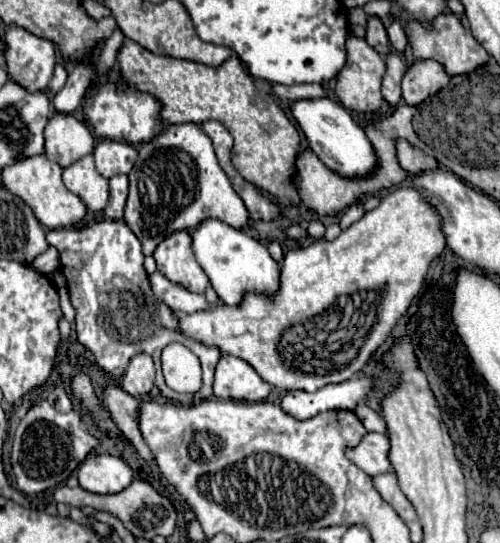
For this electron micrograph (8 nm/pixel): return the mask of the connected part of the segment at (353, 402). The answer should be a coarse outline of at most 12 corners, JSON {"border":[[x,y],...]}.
{"border":[[352,377],[314,393],[288,391],[282,411],[310,419],[332,409],[354,411],[374,387]]}

